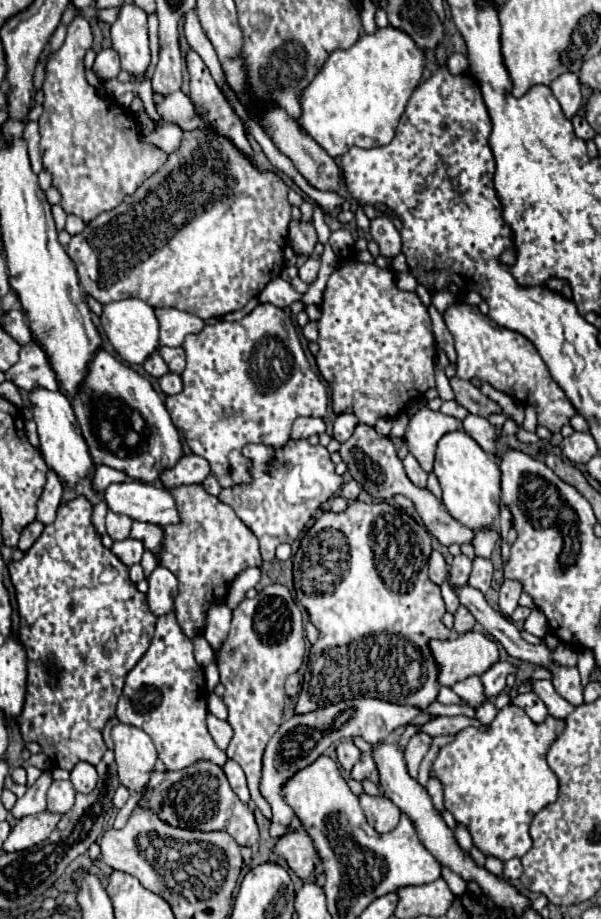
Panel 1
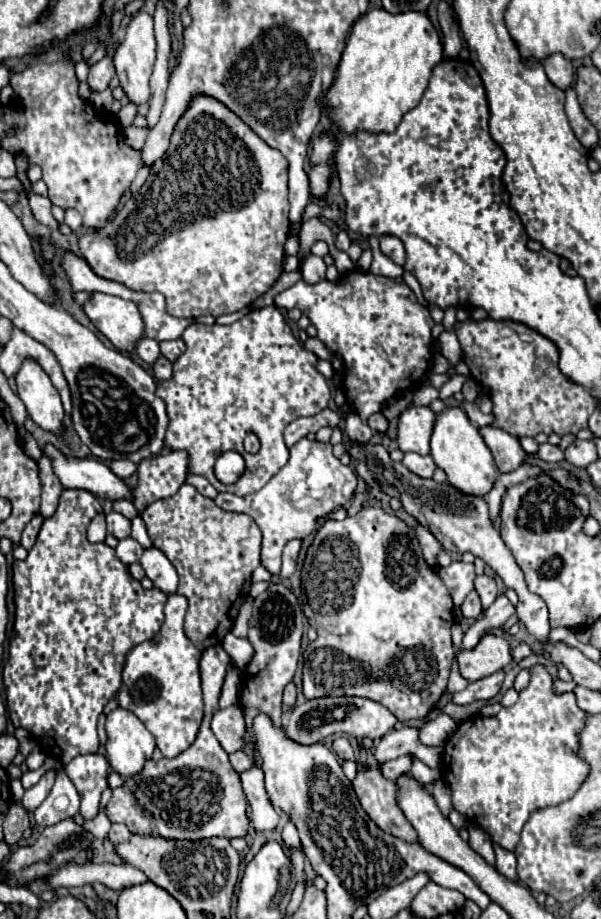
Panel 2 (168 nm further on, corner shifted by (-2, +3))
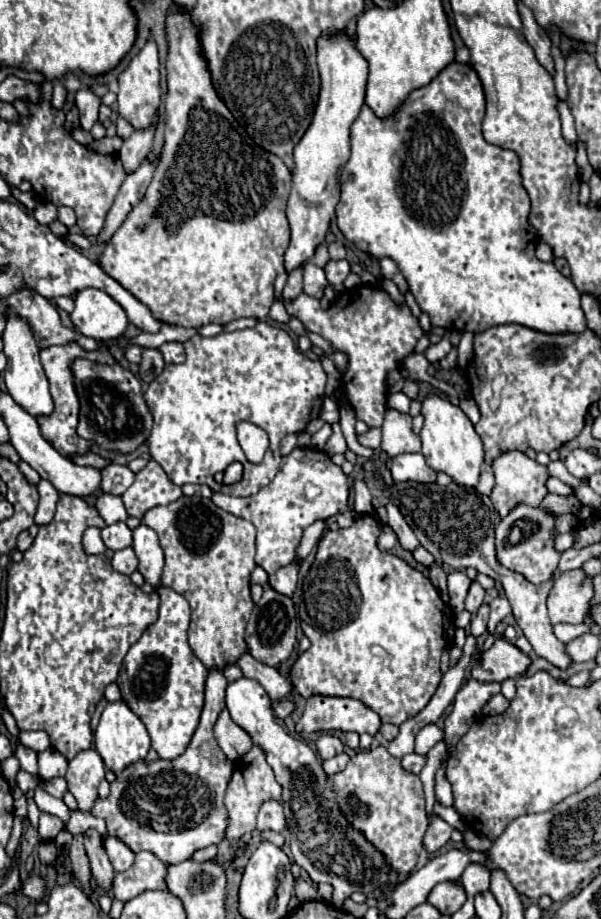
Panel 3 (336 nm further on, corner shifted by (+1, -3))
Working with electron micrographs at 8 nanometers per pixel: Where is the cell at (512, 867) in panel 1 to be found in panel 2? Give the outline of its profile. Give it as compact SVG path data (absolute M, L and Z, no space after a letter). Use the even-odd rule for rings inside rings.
M494 847L496 851L496 869L510 881L518 881L518 875L516 875L516 855L512 851L506 851L502 847Z

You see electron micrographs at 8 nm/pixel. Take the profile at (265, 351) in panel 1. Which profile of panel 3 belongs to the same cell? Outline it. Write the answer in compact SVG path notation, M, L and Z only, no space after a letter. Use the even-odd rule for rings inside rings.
M259 321L251 329L243 331L221 331L215 337L195 335L185 341L187 359L183 365L165 365L163 373L147 387L143 399L153 413L153 427L147 439L151 459L157 461L169 475L175 485L187 483L205 483L213 491L231 495L231 497L249 497L259 489L269 485L279 471L281 455L279 443L287 433L301 433L309 421L319 417L323 397L325 397L325 371L319 361L311 361L303 355L287 331L271 327L265 321ZM251 421L269 435L269 449L259 465L247 461L245 453L239 447L235 423ZM233 461L243 463L245 475L237 485L217 485L215 473L225 471Z

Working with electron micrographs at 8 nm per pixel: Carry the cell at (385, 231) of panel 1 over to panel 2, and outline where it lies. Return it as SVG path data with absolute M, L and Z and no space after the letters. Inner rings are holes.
M384 235L380 237L380 251L384 255L388 255L394 263L398 265L404 265L406 261L406 253L404 253L404 243L398 239L398 237L392 237L392 235Z

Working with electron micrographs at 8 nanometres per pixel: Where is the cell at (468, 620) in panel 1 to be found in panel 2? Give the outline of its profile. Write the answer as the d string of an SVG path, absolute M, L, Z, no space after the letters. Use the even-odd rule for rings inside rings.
M476 591L468 593L468 597L466 597L464 603L460 605L460 609L462 609L462 615L464 615L466 619L476 619L476 617L482 613L482 605L480 605L478 593L476 593Z

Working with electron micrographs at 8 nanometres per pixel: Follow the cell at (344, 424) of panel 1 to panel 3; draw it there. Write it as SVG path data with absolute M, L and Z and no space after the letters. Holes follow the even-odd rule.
M369 429L365 435L359 435L359 443L369 449L377 449L381 445L381 431L379 429Z

